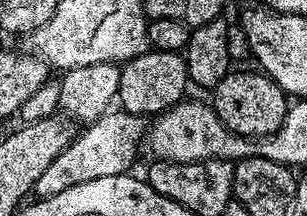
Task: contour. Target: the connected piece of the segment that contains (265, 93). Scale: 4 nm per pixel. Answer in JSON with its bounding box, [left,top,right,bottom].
[211,70,290,138]

